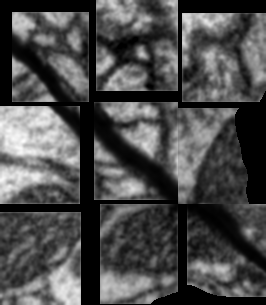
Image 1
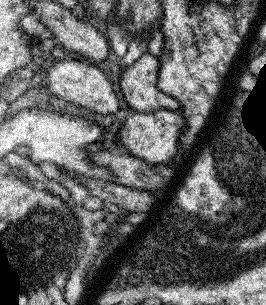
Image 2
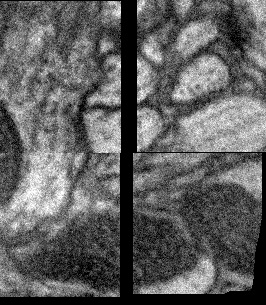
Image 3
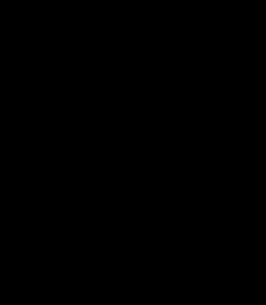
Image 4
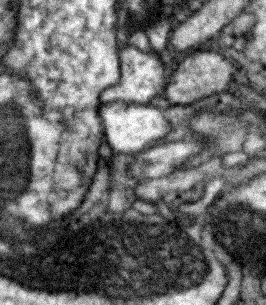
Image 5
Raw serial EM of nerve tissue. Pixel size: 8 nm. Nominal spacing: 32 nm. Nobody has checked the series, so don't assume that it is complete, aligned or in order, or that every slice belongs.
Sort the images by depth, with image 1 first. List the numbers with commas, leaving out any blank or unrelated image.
1, 3, 2, 5

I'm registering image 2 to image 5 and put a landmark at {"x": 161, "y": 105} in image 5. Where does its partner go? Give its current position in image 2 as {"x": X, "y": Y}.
{"x": 122, "y": 115}

